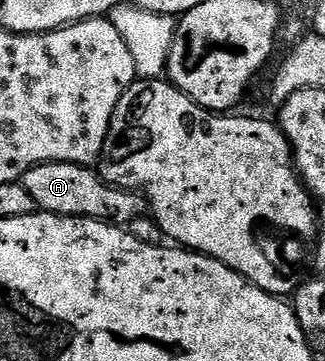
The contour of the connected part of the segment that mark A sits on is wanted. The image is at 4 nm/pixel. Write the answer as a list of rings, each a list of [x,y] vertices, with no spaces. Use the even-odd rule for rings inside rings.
[[[49,161],[32,167],[20,183],[24,191],[32,195],[35,210],[61,217],[97,217],[126,227],[148,209],[148,202],[141,192],[116,189],[103,181],[93,168],[74,165],[71,161]]]

